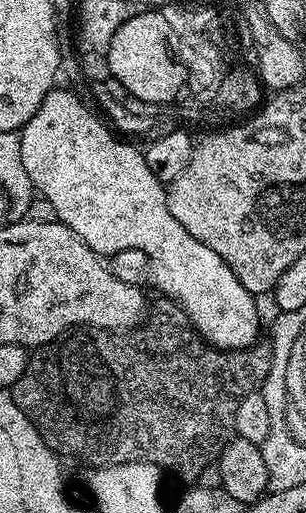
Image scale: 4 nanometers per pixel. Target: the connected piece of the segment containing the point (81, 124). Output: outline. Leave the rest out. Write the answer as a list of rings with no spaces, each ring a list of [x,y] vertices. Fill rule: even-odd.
[[[55,87],[40,103],[36,115],[20,130],[20,156],[33,188],[56,207],[56,215],[80,240],[99,255],[126,253],[135,249],[150,260],[150,277],[161,296],[173,299],[182,306],[194,329],[216,349],[249,349],[259,340],[258,305],[255,294],[249,293],[232,275],[232,269],[212,247],[204,247],[168,211],[167,186],[148,171],[145,152],[129,145],[106,130],[107,122],[97,117],[80,98],[66,89]]]

